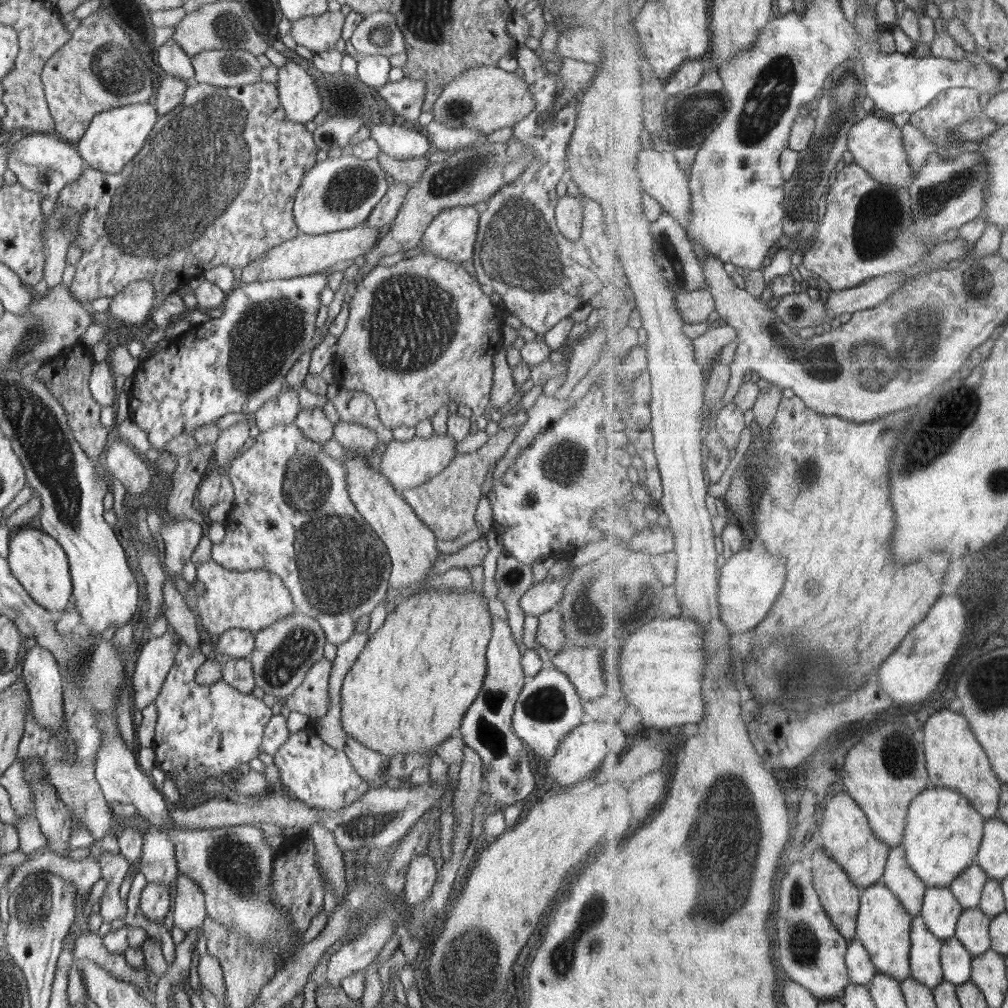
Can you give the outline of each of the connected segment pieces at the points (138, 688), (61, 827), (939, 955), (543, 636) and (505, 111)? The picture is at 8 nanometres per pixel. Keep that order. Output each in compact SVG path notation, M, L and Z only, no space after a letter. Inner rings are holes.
M169 628L160 637L151 637L142 648L134 669L134 710L156 700L179 649L179 635Z
M38 757L17 761L23 764L22 774L34 802L34 815L42 834L48 838L48 848L58 857L68 856L71 851L68 844L72 827L71 813L56 789L46 781L48 765Z
M923 915L915 918L913 930L913 942L915 945L912 949L913 976L919 978L922 982L931 987L937 987L947 980L947 974L943 965L943 948L945 939L940 935L932 932Z
M550 609L539 617L535 642L546 648L552 655L566 644L566 635L563 631L562 612Z
M481 66L470 68L453 78L433 104L433 120L450 128L476 128L488 135L500 128L514 126L535 107L533 94L526 81L502 68Z

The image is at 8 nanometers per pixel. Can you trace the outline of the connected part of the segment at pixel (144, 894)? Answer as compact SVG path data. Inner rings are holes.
M148 883L141 892L140 910L156 923L164 923L170 910L170 896L173 890L162 883Z

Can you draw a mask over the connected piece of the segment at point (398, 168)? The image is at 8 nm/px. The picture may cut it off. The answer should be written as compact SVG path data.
M383 151L378 155L377 161L384 171L388 172L395 181L403 182L408 186L412 186L418 181L429 165L428 156L398 159L384 154Z

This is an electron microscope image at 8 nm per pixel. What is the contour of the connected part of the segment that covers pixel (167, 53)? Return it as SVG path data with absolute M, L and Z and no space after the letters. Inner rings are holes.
M172 37L159 47L158 64L168 75L181 78L190 85L198 83L191 57L181 49L178 43L172 42Z

